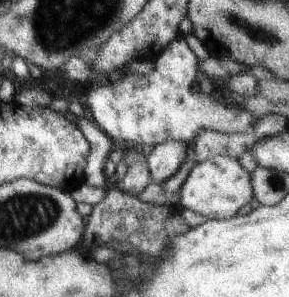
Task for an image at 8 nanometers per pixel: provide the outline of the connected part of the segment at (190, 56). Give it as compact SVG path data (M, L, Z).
M184 36L175 39L170 45L153 60L154 71L149 75L137 75L128 73L123 79L111 85L103 85L90 89L83 95L81 104L90 109L93 122L114 141L124 141L124 144L131 145L162 145L166 141L183 141L190 143L194 141L198 131L216 130L218 133L250 133L254 129L254 123L259 117L254 117L250 111L242 107L227 105L224 99L218 94L211 96L198 93L192 89L192 83L197 76L197 57L188 47Z

